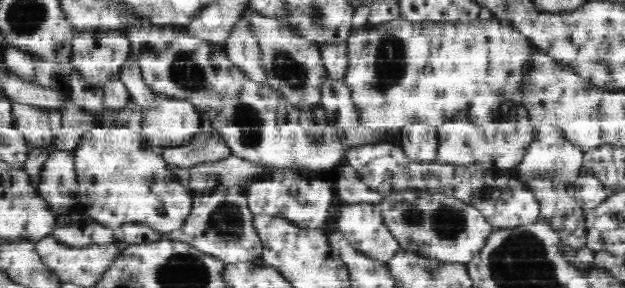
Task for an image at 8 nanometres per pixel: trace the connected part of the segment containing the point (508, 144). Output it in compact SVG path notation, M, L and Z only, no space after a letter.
M513 104L503 120L475 124L471 117L457 114L437 127L439 132L438 162L463 167L481 165L483 168L501 170L517 168L522 162L527 146L533 142L536 123L530 119L522 104Z

